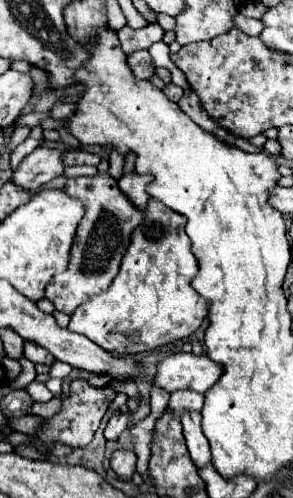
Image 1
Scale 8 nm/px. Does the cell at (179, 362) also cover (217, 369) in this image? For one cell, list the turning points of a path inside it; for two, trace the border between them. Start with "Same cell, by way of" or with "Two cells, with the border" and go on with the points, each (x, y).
Same cell, by way of (188, 362)

